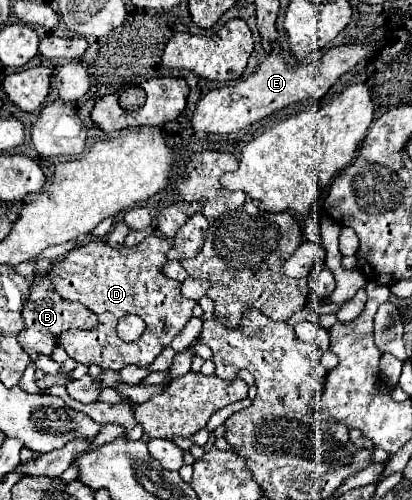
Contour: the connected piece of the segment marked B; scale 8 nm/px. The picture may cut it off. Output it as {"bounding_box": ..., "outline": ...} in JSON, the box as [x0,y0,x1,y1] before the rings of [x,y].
{"bounding_box":[19,272,97,360],"outline":[[[49,272],[33,278],[33,282],[29,284],[29,300],[23,306],[25,328],[19,334],[19,342],[25,348],[25,352],[31,356],[31,360],[35,360],[37,354],[53,354],[61,334],[71,328],[85,328],[85,330],[97,328],[97,316],[91,314],[87,308],[83,308],[87,314],[81,314],[81,308],[83,306],[79,306],[77,302],[67,302],[61,296],[57,296],[55,288],[51,286]]]}

